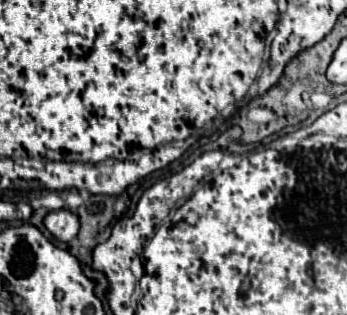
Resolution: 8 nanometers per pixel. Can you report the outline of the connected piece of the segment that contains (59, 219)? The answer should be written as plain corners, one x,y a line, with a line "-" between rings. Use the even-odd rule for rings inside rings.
68,209
52,211
44,217
44,227
58,239
58,241
70,241
78,233
78,217
70,213

